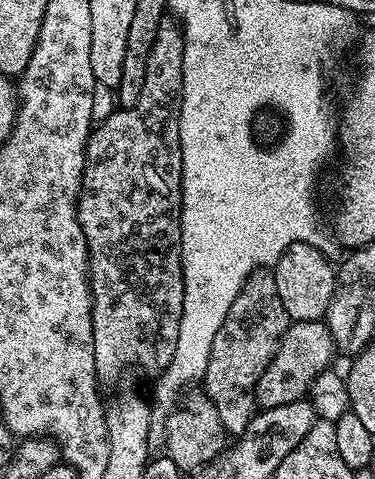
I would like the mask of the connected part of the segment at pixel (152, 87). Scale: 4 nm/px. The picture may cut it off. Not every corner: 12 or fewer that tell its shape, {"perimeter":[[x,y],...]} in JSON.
{"perimeter":[[183,29],[87,140],[95,374],[181,330]]}

